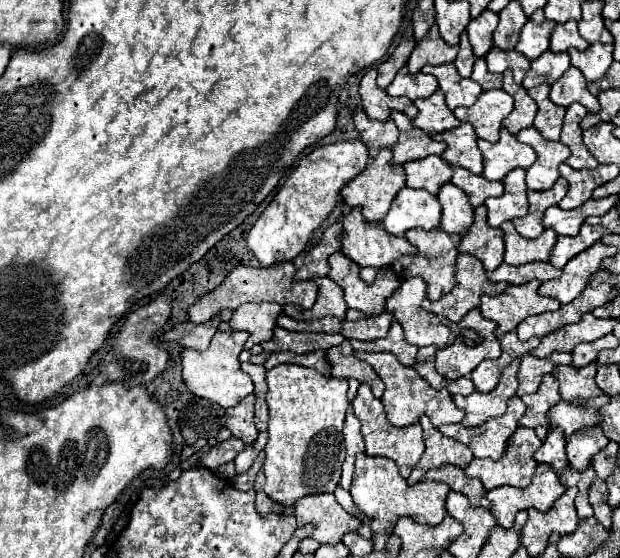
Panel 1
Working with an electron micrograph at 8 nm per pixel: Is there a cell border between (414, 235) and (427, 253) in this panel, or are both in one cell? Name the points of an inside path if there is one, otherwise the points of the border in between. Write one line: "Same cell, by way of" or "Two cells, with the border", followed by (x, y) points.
Same cell, by way of (424, 243)

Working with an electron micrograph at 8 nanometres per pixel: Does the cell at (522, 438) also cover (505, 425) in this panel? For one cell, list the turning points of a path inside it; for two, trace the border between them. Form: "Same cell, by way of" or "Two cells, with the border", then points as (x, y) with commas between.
Two cells, with the border (475, 457), (499, 460), (506, 451), (510, 436), (514, 434), (519, 425)

